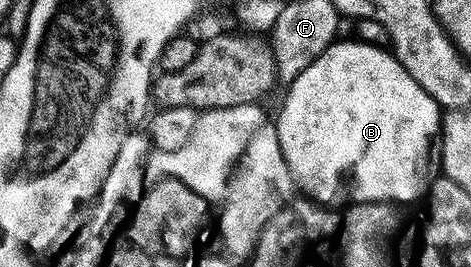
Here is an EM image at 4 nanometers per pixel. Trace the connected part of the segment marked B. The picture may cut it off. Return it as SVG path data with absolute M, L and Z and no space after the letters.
M342 40L335 43L326 53L321 54L299 79L295 79L288 86L289 98L285 101L285 110L281 118L276 118L277 138L281 144L281 150L285 156L285 162L289 165L289 174L292 175L296 188L301 189L306 198L316 201L317 204L326 207L349 207L355 205L388 205L390 203L402 207L413 207L421 196L424 198L430 192L429 176L433 173L433 165L429 162L429 148L442 136L443 110L421 87L412 75L397 62L392 52L384 49L376 49L373 45L366 45L360 40Z

